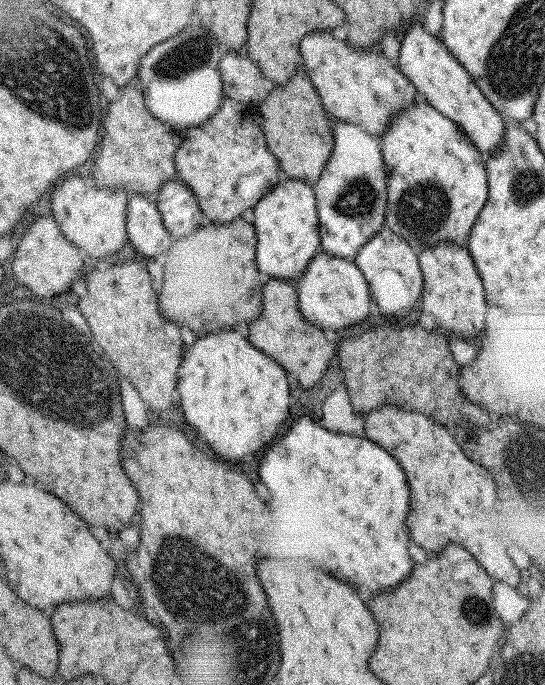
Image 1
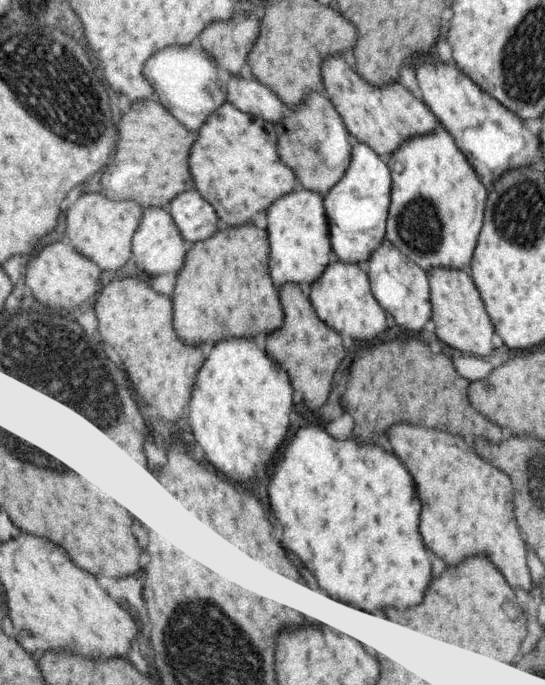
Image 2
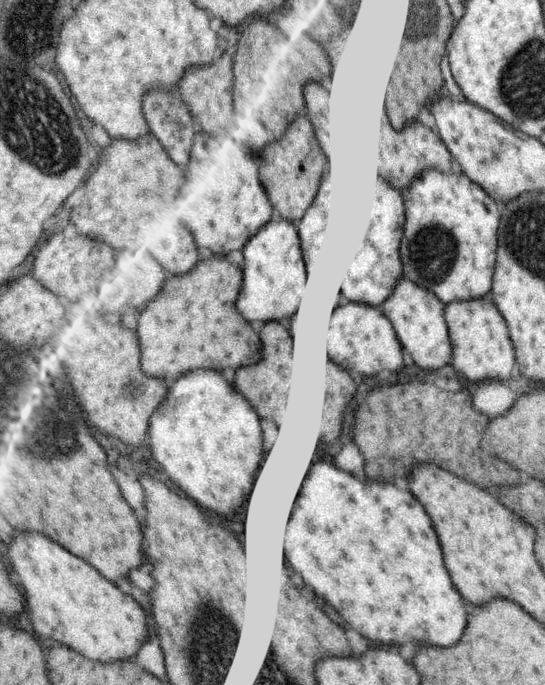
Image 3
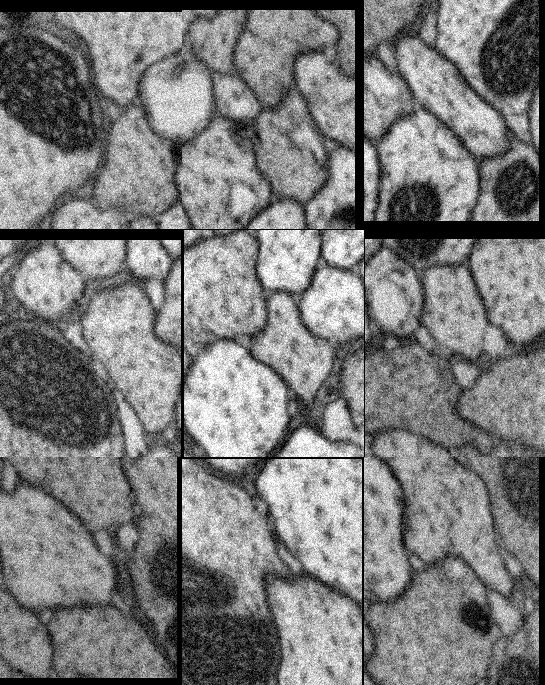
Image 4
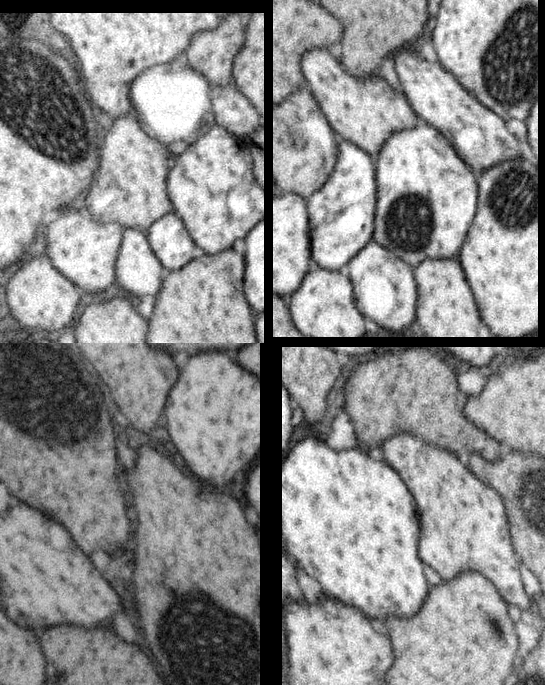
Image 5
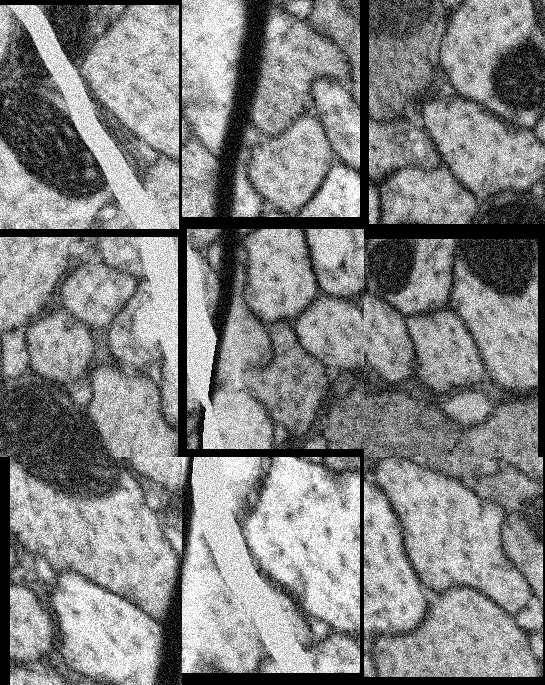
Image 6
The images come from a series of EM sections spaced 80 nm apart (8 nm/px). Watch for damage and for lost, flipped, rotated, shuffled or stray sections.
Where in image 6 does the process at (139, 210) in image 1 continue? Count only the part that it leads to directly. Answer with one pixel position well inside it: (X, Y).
(143, 334)

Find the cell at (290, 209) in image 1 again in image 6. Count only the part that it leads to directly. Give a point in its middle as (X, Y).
(283, 285)

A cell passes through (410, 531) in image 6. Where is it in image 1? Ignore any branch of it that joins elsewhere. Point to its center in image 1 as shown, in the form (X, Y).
(452, 500)

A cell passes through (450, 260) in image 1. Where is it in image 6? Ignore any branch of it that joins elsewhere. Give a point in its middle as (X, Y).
(449, 361)

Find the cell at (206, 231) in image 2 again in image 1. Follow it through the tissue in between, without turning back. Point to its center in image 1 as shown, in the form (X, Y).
(183, 217)

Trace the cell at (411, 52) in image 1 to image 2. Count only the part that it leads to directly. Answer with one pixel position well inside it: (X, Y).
(495, 140)

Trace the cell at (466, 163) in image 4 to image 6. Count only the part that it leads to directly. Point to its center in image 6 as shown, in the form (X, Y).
(426, 216)

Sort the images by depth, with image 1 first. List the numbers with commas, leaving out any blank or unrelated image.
1, 4, 5, 2, 3, 6

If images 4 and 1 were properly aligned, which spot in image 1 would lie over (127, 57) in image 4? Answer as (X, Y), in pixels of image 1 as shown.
(127, 45)

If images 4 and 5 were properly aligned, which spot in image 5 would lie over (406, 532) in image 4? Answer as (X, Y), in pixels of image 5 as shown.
(422, 536)

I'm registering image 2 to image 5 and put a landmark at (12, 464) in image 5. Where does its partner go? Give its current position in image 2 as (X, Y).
(14, 484)

